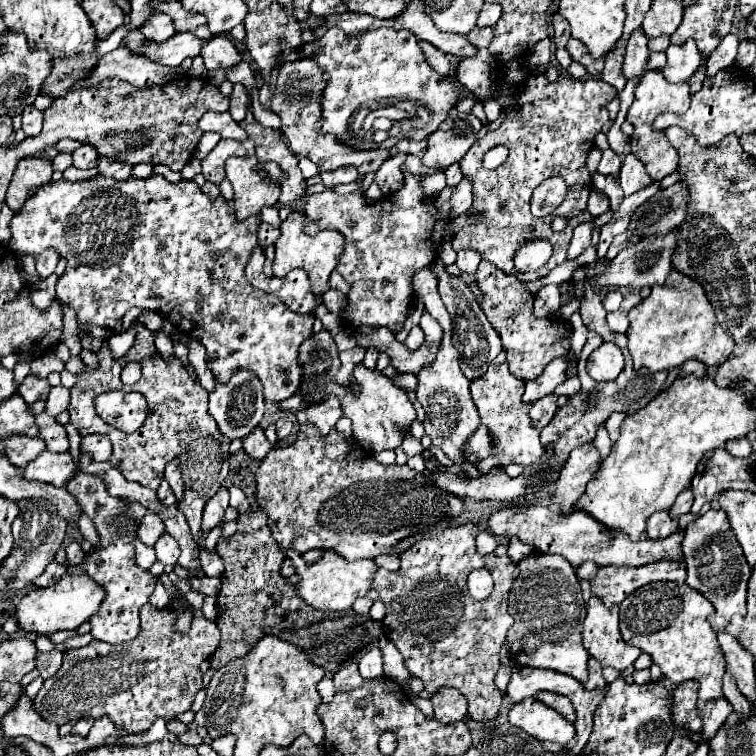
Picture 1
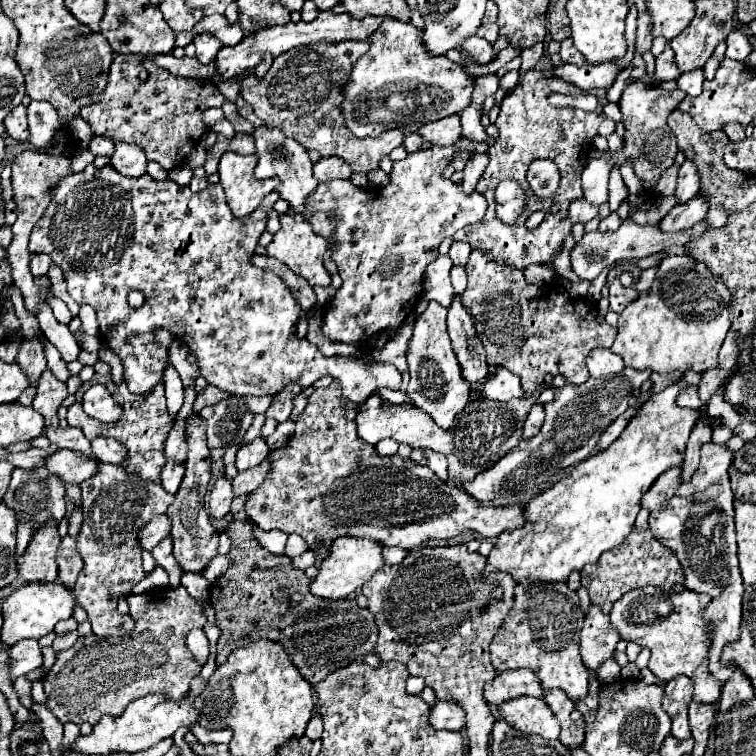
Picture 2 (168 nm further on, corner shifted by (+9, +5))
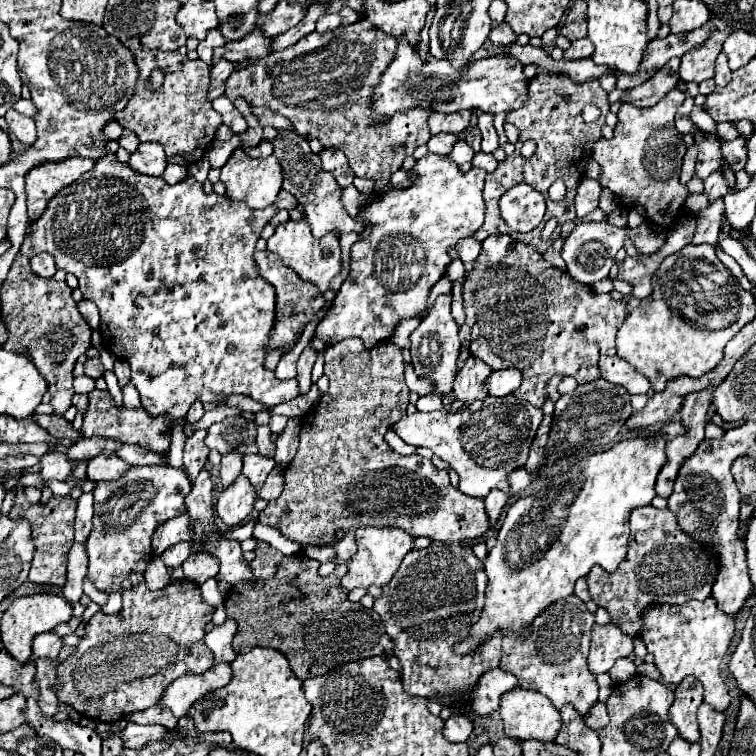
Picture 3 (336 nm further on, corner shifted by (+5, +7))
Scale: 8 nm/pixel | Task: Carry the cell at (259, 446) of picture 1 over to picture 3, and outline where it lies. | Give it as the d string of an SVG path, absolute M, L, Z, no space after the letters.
M246 454L244 456L244 470L242 470L242 474L258 488L258 486L262 486L266 482L266 478L272 472L274 464L276 464L274 460L264 458L260 454Z

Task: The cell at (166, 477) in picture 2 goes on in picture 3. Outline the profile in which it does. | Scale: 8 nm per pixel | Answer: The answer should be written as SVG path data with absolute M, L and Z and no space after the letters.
M198 430L194 436L190 436L186 440L184 446L184 466L186 466L186 474L190 480L194 480L198 476L198 472L204 468L206 460L208 460L208 446L204 444L206 438L206 430Z

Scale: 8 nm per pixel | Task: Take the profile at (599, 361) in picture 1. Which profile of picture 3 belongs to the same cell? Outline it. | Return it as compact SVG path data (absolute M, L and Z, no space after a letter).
M602 356L600 374L606 382L628 388L628 394L646 394L650 390L648 378L644 378L644 374L636 372L630 362L618 356Z

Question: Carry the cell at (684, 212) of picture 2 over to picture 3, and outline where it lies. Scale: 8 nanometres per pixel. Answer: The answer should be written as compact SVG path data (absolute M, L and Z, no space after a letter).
M716 170L714 174L708 176L708 180L704 180L704 192L708 194L708 200L714 202L716 198L722 198L728 192L728 184L724 180L724 176L720 174L720 170Z

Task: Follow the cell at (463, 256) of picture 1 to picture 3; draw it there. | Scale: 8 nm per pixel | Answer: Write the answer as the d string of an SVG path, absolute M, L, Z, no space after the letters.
M468 236L468 238L460 240L458 246L456 246L458 258L460 258L462 262L474 262L474 260L478 258L478 254L480 254L480 248L482 248L482 244L480 244L476 238Z

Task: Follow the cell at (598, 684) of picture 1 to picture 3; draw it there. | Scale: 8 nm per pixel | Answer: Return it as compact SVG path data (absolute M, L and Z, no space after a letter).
M594 704L590 714L584 718L584 722L588 724L588 728L592 728L594 732L600 732L600 728L604 728L608 724L608 712L606 712L606 706L604 704Z

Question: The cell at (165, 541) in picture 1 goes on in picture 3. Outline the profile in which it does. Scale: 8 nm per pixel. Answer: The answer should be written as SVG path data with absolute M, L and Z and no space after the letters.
M180 542L172 548L168 548L160 558L168 568L178 568L190 556L190 552L192 552L192 544L190 542Z

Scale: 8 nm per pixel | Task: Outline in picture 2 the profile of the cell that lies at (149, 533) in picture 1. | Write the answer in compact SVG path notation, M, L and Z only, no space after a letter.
M156 514L156 518L152 518L152 522L148 522L148 526L144 526L144 530L140 530L138 542L144 550L152 550L168 534L170 534L168 516L166 514Z

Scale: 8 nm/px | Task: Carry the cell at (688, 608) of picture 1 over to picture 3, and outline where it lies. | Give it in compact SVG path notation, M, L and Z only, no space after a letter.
M708 598L704 602L688 602L682 606L660 604L644 612L642 640L648 652L654 656L662 680L666 684L680 684L686 676L696 676L704 686L704 702L712 704L718 712L724 712L730 704L728 688L720 676L720 662L728 652L734 638L734 618L716 608L716 600Z

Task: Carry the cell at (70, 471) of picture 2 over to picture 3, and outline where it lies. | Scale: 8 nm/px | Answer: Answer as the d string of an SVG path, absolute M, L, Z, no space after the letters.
M102 452L96 458L88 460L88 478L94 482L102 480L118 480L128 470L128 462L120 460L116 452Z

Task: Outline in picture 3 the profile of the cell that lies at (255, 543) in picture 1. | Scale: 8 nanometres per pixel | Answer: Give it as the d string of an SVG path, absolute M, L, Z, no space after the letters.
M260 542L256 548L256 558L250 562L250 568L256 576L256 582L252 584L236 584L228 592L228 602L226 602L226 614L228 618L234 620L264 620L264 624L238 624L238 632L234 636L232 648L236 654L250 652L256 646L264 648L274 648L280 650L294 672L296 678L306 680L312 676L320 676L332 668L338 668L340 664L360 660L360 658L370 658L378 654L392 654L392 640L384 632L384 624L380 616L376 616L374 610L366 610L362 604L354 604L348 600L348 592L340 588L342 576L348 574L346 564L338 564L336 570L322 578L318 574L318 562L304 556L286 556L266 542Z

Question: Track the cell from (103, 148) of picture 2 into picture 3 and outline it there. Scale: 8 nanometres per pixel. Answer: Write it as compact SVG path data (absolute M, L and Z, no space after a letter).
M124 130L122 138L120 138L120 146L126 148L128 152L136 152L136 148L140 146L140 140L138 140L136 132L132 132L132 130Z

